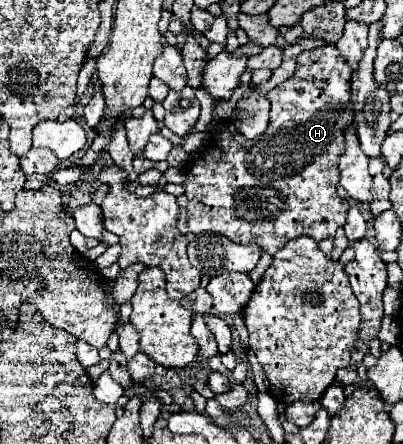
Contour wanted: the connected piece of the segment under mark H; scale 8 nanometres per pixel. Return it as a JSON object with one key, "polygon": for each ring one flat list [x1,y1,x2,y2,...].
{"polygon":[[334,45,300,53,296,73,268,93,272,103,270,123,260,139,248,141,240,133,230,133,228,127,208,151,190,161,184,183,190,233,214,231,226,235,234,243,256,243,270,255,300,235,308,235,316,241,332,239,336,229,344,225,346,211,350,207,348,201,340,199,336,193,340,179,336,159,340,153,344,153,344,127,352,123,350,77,352,67,340,59,340,53]]}

